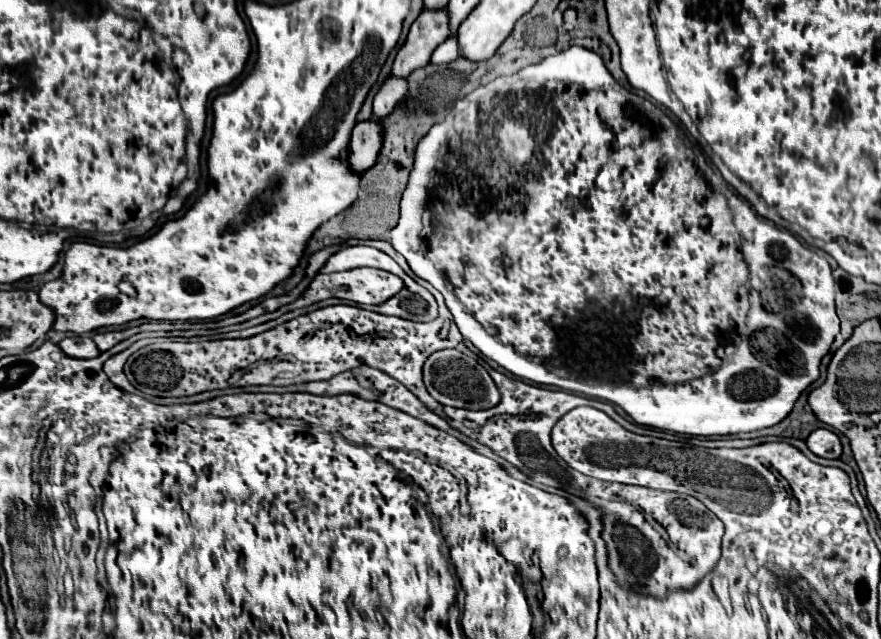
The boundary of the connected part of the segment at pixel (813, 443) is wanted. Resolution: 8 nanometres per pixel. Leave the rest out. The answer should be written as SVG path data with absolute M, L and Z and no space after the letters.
M828 428L814 430L806 438L806 444L816 456L822 456L822 458L840 458L840 454L842 454L842 444L840 444L838 434Z

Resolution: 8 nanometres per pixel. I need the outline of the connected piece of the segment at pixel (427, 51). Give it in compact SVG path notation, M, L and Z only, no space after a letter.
M446 8L422 10L410 28L406 44L396 54L392 76L410 76L416 68L430 62L430 54L450 38L450 20Z

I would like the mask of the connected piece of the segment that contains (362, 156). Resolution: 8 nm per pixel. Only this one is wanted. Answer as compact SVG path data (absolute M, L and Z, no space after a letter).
M378 120L358 122L350 138L352 152L348 156L348 162L352 170L364 172L370 166L374 166L380 148L382 148L382 126L378 126Z

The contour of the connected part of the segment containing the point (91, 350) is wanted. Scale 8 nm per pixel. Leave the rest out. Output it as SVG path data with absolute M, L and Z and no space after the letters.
M72 336L64 338L60 342L60 348L74 358L96 358L100 350L94 346L94 340L90 336Z

